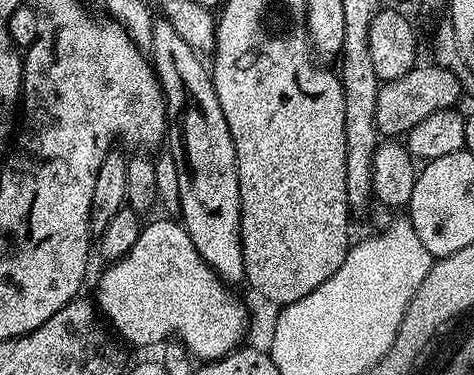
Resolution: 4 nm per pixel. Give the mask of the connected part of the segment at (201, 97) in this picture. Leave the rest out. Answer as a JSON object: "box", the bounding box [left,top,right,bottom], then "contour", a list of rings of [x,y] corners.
{"box":[151,17,245,285],"contour":[[[160,17],[153,20],[153,33],[151,35],[151,62],[157,77],[161,81],[161,92],[165,94],[165,110],[172,116],[171,122],[167,127],[167,143],[173,146],[173,163],[177,166],[177,195],[181,198],[181,215],[180,222],[183,224],[185,232],[191,237],[191,245],[195,245],[195,249],[199,253],[199,257],[203,257],[203,261],[207,265],[211,265],[211,269],[220,279],[224,279],[230,285],[237,285],[245,279],[245,266],[243,265],[243,245],[241,244],[241,198],[239,197],[239,173],[237,172],[237,154],[235,153],[235,141],[231,141],[231,129],[227,129],[227,117],[223,117],[223,109],[219,109],[219,97],[215,97],[215,85],[213,84],[212,70],[207,66],[202,56],[195,49],[191,49],[191,45],[187,45],[187,41],[183,41],[183,37],[179,37],[179,33],[175,33],[175,25],[171,25],[166,19]]]}

